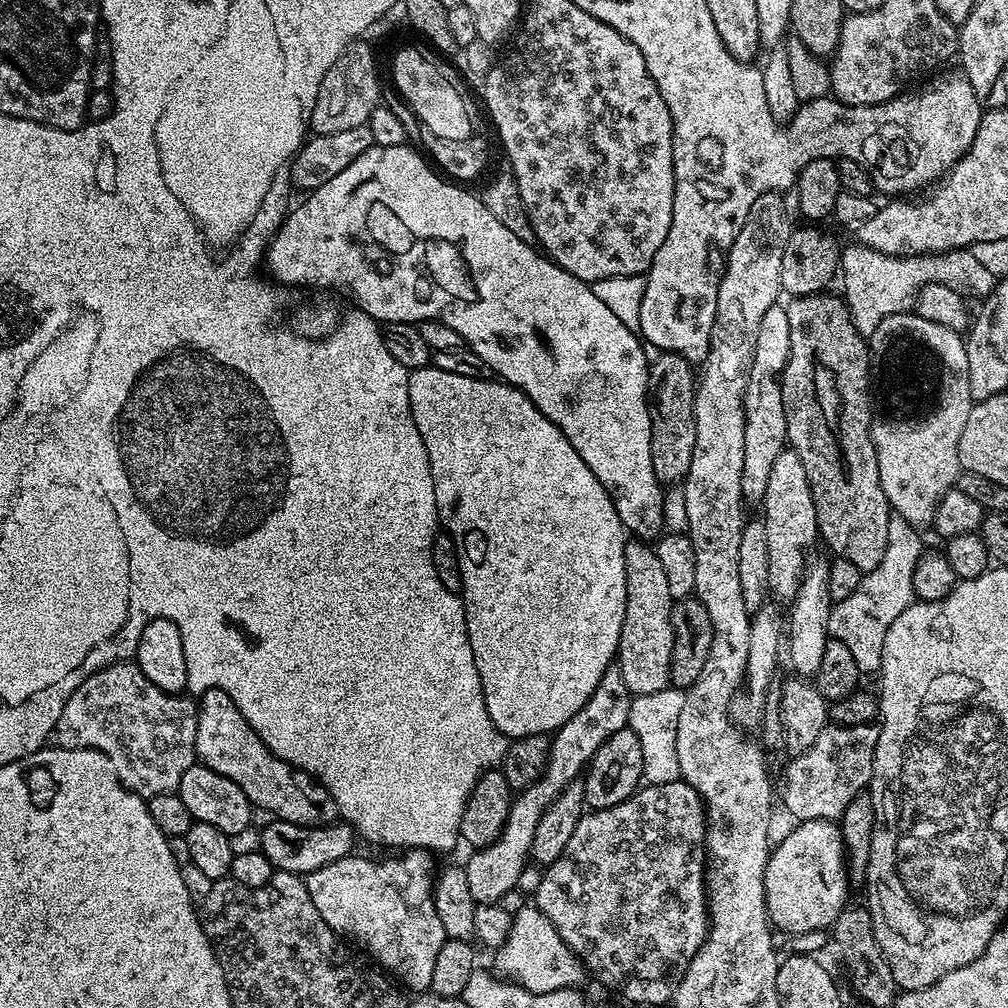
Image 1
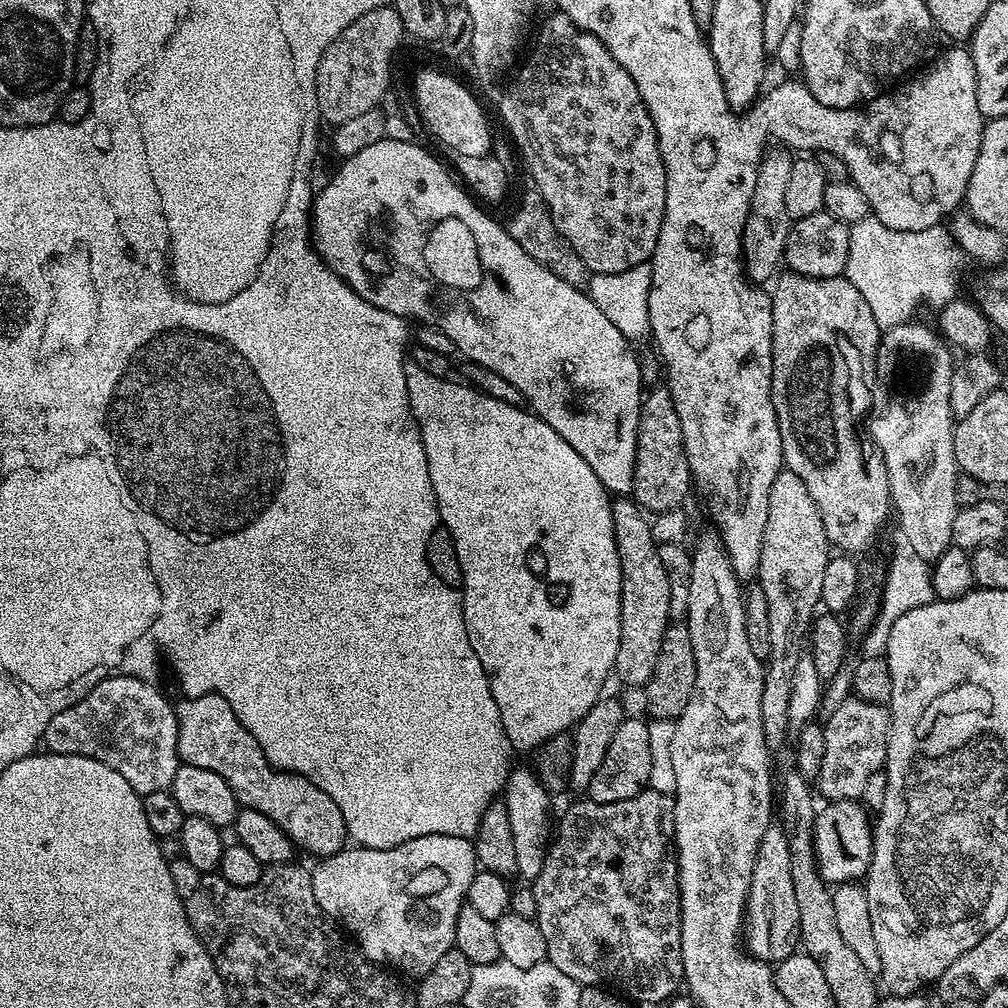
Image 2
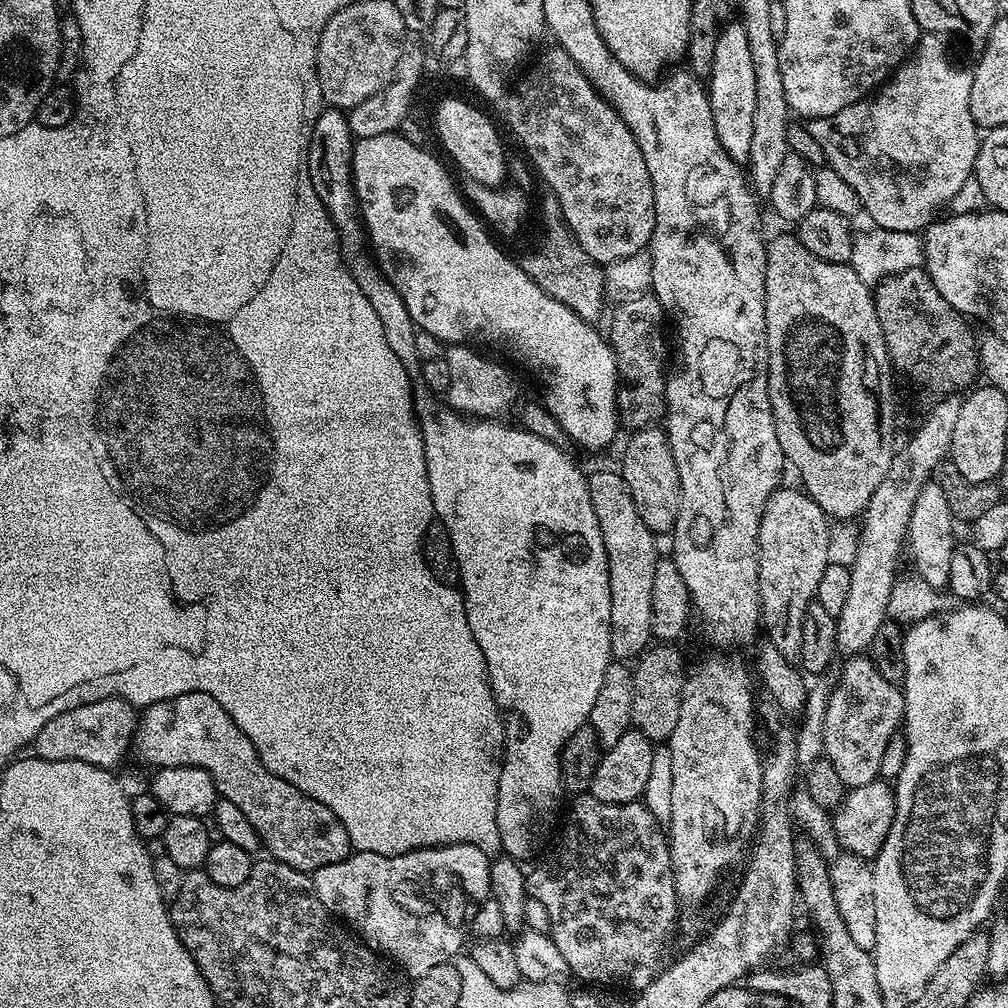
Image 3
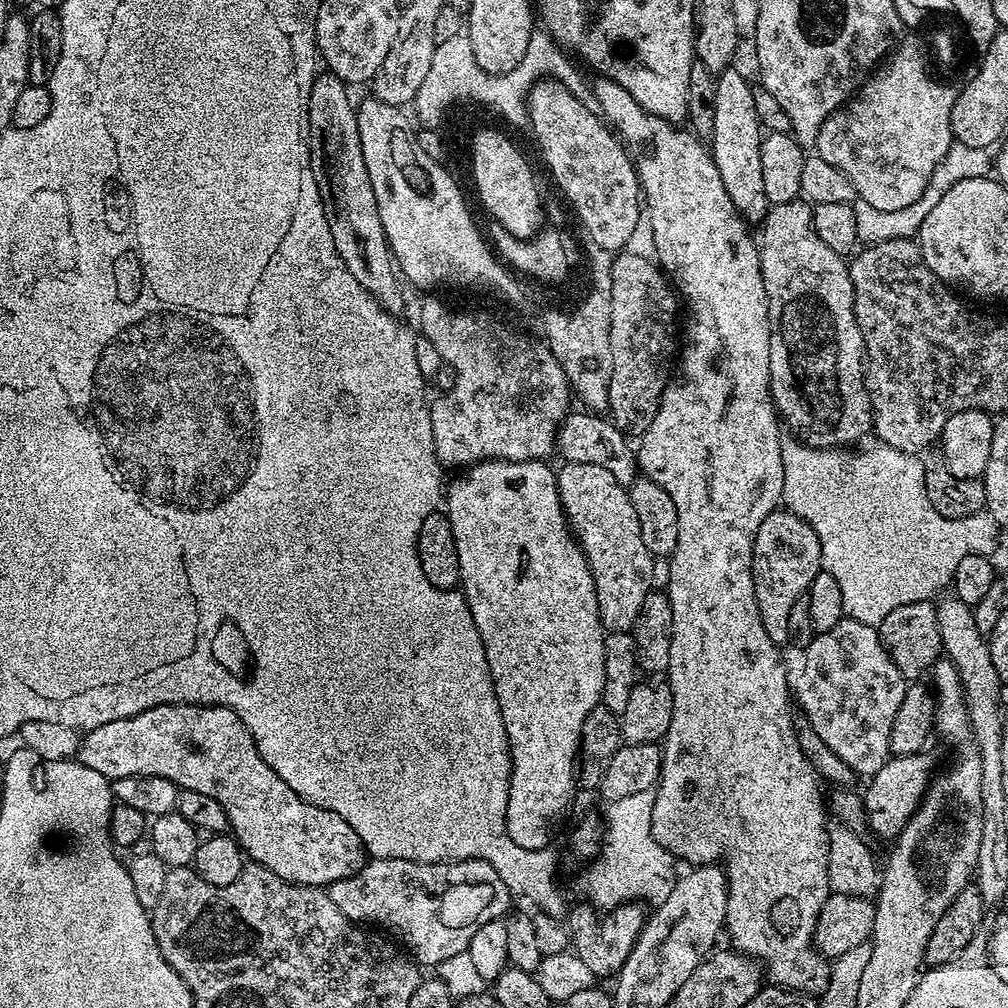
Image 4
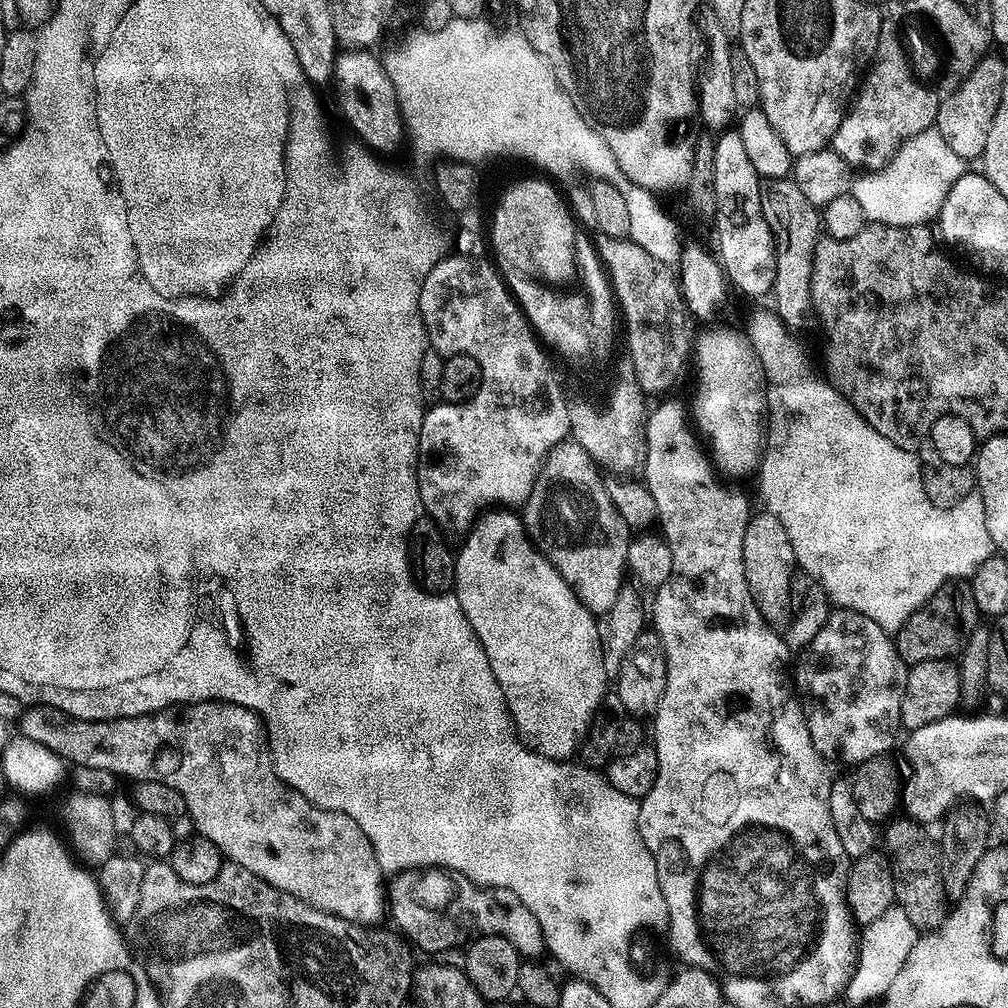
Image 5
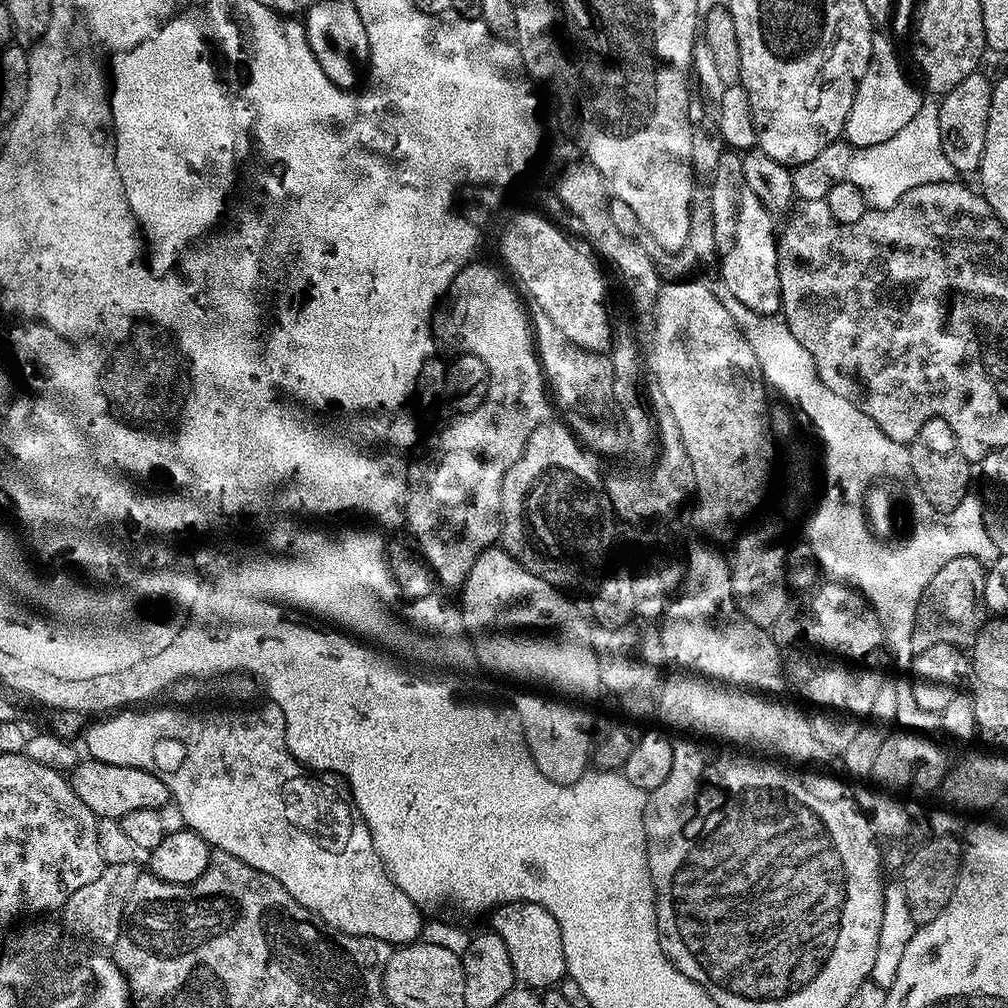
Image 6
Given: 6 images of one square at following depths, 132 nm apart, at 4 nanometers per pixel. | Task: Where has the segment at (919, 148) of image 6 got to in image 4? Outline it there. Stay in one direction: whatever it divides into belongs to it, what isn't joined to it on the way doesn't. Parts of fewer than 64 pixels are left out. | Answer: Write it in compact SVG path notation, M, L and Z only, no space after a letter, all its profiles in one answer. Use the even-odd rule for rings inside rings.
M954 142L947 152L946 158L935 168L931 181L918 202L912 203L905 210L880 211L875 210L874 206L870 206L865 200L857 199L855 201L853 208L855 210L858 242L867 246L882 241L915 237L920 231L921 223L924 219L927 219L930 210L937 204L939 198L944 196L946 190L952 188L958 181L967 180L968 178L989 177L993 168L994 160L989 149L962 146Z

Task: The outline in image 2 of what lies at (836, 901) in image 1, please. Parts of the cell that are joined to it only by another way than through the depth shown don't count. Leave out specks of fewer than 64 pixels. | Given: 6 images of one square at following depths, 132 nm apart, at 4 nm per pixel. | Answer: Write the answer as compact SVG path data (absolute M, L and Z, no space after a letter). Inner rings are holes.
M834 800L825 803L816 813L814 846L820 876L829 886L859 881L867 877L872 861L874 824L869 809L860 800Z

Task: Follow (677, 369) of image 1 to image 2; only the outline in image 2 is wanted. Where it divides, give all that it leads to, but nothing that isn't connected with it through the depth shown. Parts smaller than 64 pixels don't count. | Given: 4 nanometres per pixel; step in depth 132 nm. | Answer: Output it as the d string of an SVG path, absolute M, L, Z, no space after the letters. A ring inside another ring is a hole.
M664 386L653 387L649 392L652 393L649 396L647 393L640 405L634 499L641 509L655 514L681 507L688 496L688 487L691 489L694 481L684 449L678 410L674 410L672 393Z

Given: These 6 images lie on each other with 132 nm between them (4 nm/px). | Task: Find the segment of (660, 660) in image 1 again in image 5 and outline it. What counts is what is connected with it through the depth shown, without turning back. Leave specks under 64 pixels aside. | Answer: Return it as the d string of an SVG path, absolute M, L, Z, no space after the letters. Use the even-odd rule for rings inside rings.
M574 442L557 444L550 455L556 459L564 472L570 472L572 482L576 482L582 488L588 488L594 494L594 498L598 500L598 504L602 506L602 510L600 510L602 512L600 530L604 530L604 532L600 532L600 534L606 534L604 538L608 538L608 544L604 544L600 548L594 546L594 548L578 548L578 550L560 550L560 552L556 552L558 554L556 561L554 561L554 558L548 558L551 564L560 571L562 578L566 578L566 582L572 587L574 594L578 594L580 601L593 614L599 614L610 610L610 606L614 606L620 589L625 587L624 572L626 576L630 529L627 522L623 520L615 508L614 502L606 502L606 494L602 496L600 490L606 490L605 477L600 476L601 469L596 461L590 458L590 454L586 454L586 450L582 450L582 446L578 446Z

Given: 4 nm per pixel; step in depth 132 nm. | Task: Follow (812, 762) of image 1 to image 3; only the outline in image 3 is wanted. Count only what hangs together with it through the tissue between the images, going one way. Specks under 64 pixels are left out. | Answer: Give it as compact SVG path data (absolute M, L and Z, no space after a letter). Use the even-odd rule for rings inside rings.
M857 654L847 663L836 685L831 685L824 723L824 756L834 766L834 774L838 774L845 789L866 786L866 782L880 776L882 754L904 718L903 691L882 678L871 658Z

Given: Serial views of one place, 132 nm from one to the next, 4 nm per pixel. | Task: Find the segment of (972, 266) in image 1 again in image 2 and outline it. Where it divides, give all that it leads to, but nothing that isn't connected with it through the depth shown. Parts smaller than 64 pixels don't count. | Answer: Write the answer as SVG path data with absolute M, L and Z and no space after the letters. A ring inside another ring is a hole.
M869 214L849 227L850 251L845 276L852 285L857 286L863 298L870 305L871 313L882 330L907 323L921 302L928 301L934 310L944 308L949 301L957 297L959 249L954 243L949 229L943 225L927 227L926 230L896 231L890 230L880 219Z

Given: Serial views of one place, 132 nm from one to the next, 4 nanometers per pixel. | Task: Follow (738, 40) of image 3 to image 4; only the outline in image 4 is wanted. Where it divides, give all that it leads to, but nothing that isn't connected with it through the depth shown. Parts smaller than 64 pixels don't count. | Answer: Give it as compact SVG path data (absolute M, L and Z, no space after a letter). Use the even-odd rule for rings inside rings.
M725 70L716 76L714 90L714 134L710 137L713 162L718 166L722 186L730 194L736 211L749 225L759 225L769 210L766 185L762 183L762 129L754 110L753 85L740 72Z

